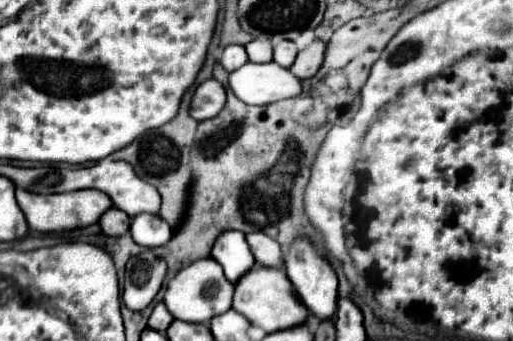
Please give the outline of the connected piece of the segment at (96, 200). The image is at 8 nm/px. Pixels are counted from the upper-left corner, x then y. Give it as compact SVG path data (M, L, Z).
M18 188L16 200L18 200L18 206L22 206L22 212L26 214L28 226L40 234L86 228L90 224L96 224L100 220L100 216L106 210L110 210L110 206L112 206L110 196L106 196L104 192L98 192L98 190L76 190L76 192L66 192L66 194L34 196L34 194Z

